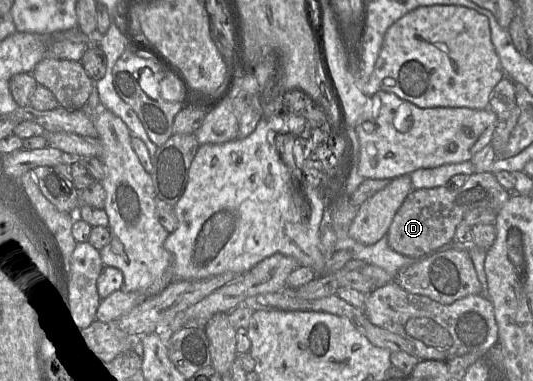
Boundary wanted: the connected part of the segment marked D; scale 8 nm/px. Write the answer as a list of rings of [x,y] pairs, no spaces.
[[[490,172],[469,175],[464,185],[456,190],[446,186],[413,189],[392,220],[386,235],[388,244],[401,255],[420,259],[454,241],[456,228],[469,210],[490,208],[497,213],[510,196],[511,192],[505,190]]]

